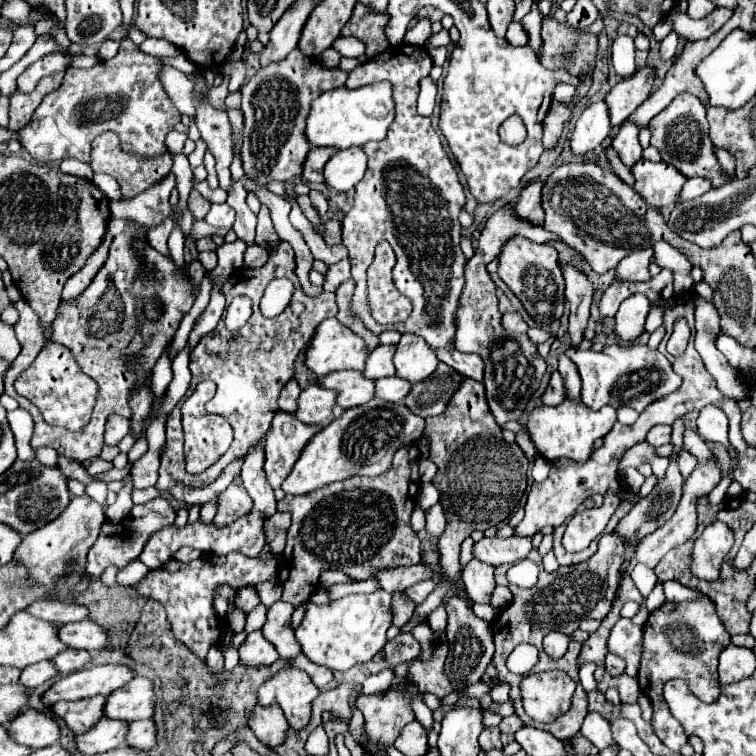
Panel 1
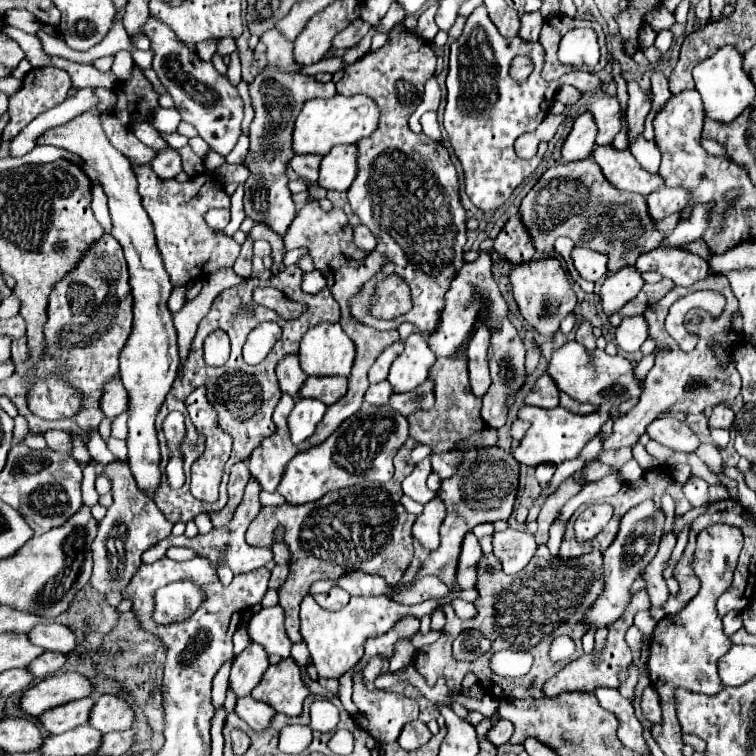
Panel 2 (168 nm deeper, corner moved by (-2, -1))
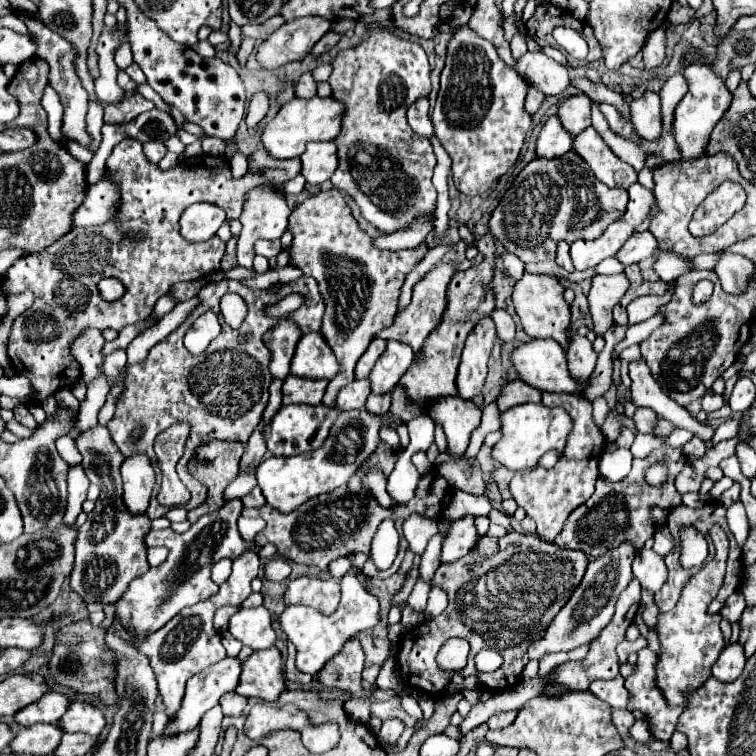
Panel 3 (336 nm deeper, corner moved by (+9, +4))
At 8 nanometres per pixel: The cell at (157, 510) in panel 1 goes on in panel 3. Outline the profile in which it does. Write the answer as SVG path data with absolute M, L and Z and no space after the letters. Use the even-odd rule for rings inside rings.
M95 425L75 437L75 445L83 455L83 471L91 483L101 489L95 509L87 515L87 521L77 529L75 539L75 563L69 575L71 589L85 603L115 605L129 587L129 583L149 571L145 533L151 529L147 515L131 515L121 499L121 475L119 467L123 461L121 451L113 445L105 425Z

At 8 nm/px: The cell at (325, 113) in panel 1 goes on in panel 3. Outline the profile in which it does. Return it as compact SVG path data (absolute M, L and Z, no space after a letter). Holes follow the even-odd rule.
M313 97L309 101L293 99L289 103L285 103L279 109L279 113L263 127L263 133L261 133L263 149L275 159L299 157L305 151L305 145L309 141L331 141L333 137L339 135L343 111L345 111L345 107L339 101L335 101L333 97L327 97L327 99Z

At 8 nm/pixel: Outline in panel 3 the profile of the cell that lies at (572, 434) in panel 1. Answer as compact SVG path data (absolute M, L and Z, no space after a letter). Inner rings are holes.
M523 403L523 405L515 405L513 409L507 409L501 415L501 441L495 443L495 447L491 449L491 457L493 461L497 461L499 465L507 467L509 471L529 471L533 467L537 467L539 459L551 451L563 451L565 449L565 441L567 435L573 429L573 421L569 417L569 413L561 407L545 407L541 403Z

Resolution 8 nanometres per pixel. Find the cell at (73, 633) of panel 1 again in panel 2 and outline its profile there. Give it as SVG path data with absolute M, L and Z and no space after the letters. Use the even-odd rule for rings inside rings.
M50 622L50 624L38 624L36 628L30 630L30 640L36 646L42 646L46 650L52 652L72 652L76 648L76 636L72 634L72 630L68 630L68 626L62 626L58 622Z

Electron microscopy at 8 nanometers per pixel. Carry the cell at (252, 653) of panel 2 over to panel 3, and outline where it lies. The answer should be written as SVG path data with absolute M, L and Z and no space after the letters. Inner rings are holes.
M225 657L223 661L211 665L209 669L201 671L199 675L191 677L187 681L187 691L185 691L185 697L183 697L183 703L181 703L181 709L175 713L173 721L167 721L165 729L161 735L177 735L177 733L183 733L183 731L189 731L189 729L195 729L201 721L201 717L219 703L221 695L223 693L229 693L229 691L235 691L237 683L239 683L239 675L241 675L241 661L237 657Z

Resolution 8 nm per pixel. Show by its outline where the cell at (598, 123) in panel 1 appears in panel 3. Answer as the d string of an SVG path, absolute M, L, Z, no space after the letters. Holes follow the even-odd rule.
M549 117L545 121L545 125L539 131L537 143L535 143L535 155L537 157L545 157L545 159L553 159L553 157L563 157L573 145L573 135L569 135L559 117Z

